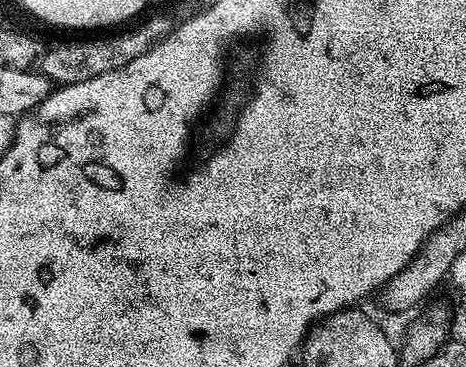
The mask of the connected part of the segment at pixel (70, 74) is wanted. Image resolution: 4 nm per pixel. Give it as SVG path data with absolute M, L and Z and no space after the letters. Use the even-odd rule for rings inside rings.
M150 20L139 28L127 27L125 30L115 31L118 32L115 36L94 34L91 35L94 36L91 40L66 40L55 48L47 47L38 59L36 68L37 71L43 72L54 86L88 82L88 78L100 78L100 74L108 74L108 70L120 70L120 66L128 66L128 62L140 58L140 54L144 54L153 44L163 40L171 27L171 21ZM126 30L127 32L122 32Z

